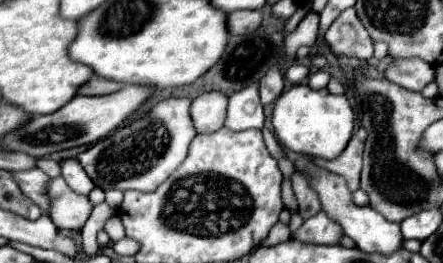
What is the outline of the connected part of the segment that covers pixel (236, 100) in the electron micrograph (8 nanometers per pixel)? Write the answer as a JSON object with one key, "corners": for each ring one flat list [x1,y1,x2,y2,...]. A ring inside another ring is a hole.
{"corners":[[259,81,229,97,229,109,225,121,227,129,231,131,261,129,263,121,265,115,263,115,263,105,259,101]]}

